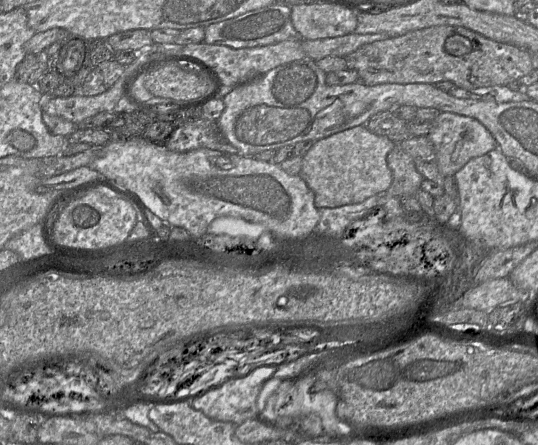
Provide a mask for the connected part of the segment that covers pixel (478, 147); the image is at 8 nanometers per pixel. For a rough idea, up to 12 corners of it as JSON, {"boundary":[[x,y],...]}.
{"boundary":[[441,112],[427,137],[443,177],[497,147],[478,120]]}

